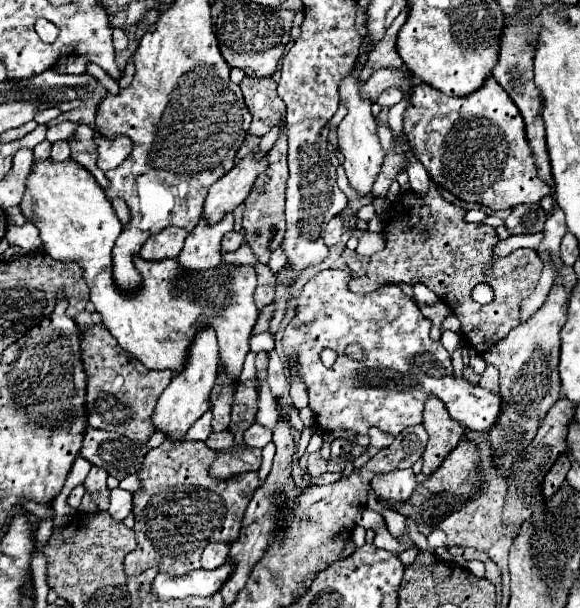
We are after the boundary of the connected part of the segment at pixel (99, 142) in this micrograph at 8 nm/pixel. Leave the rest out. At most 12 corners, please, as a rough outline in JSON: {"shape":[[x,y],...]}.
{"shape":[[94,131],[98,167],[114,169],[130,151],[126,135],[114,139]]}

